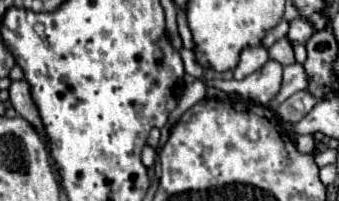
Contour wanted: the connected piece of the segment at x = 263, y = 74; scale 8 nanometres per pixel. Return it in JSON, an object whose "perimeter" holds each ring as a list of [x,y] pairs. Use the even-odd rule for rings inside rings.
{"perimeter":[[[268,61],[262,69],[244,77],[242,81],[206,81],[208,87],[216,87],[224,93],[236,93],[248,103],[268,105],[268,101],[278,93],[282,83],[282,65],[276,61]]]}

